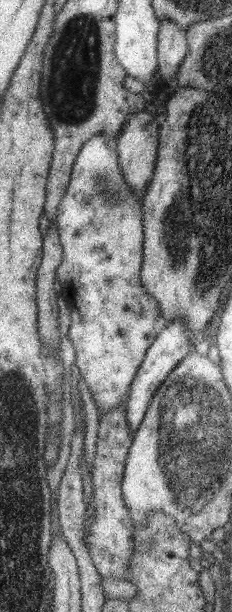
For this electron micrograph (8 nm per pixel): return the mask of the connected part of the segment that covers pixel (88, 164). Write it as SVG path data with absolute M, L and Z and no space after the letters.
M94 135L82 145L56 219L64 253L57 277L71 312L69 339L99 415L130 395L146 351L167 323L142 285L142 198L126 183L118 156L117 138L108 135Z

